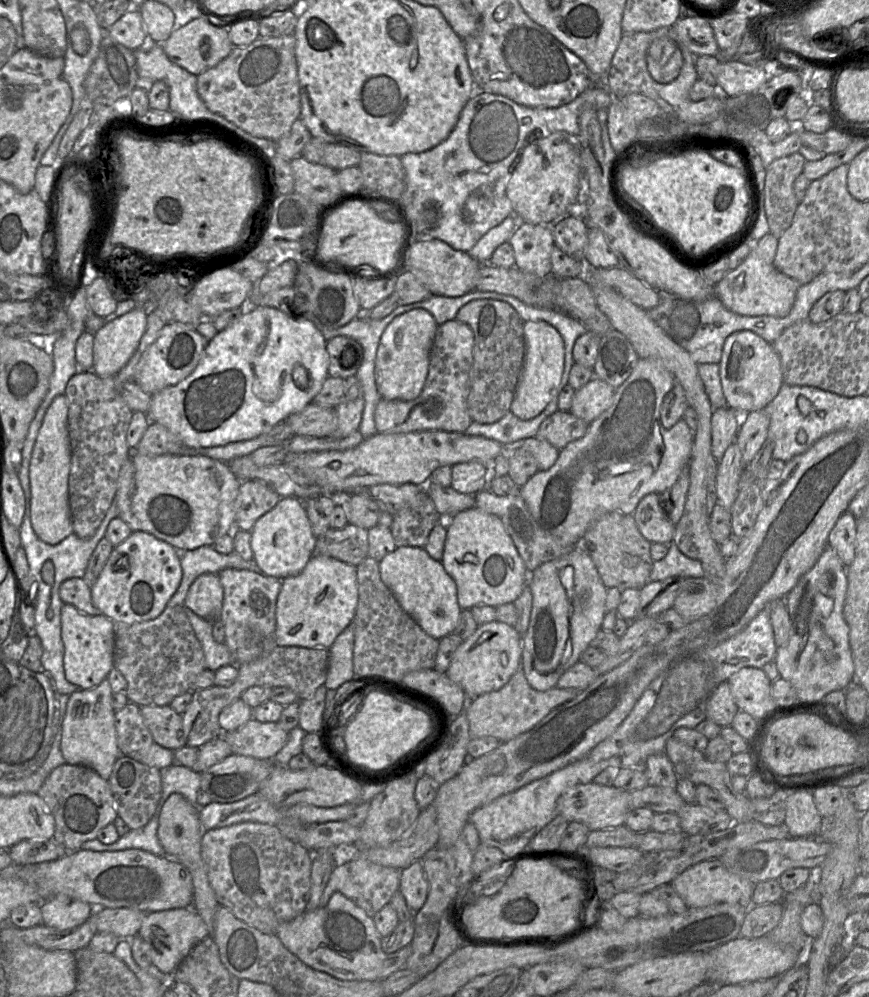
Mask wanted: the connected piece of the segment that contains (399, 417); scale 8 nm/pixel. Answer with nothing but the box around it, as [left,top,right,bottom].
[374,319,474,434]

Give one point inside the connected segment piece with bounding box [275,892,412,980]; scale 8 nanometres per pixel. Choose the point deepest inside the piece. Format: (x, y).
(340, 939)

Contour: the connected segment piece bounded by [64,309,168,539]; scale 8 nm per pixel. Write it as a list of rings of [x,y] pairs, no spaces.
[[[161,309],[148,313],[144,334],[127,364],[115,375],[102,378],[93,370],[77,372],[67,382],[64,395],[68,404],[68,433],[71,447],[71,467],[68,479],[68,497],[73,533],[81,539],[91,538],[104,519],[114,501],[121,467],[130,457],[126,435],[133,411],[118,393],[118,386],[125,381],[134,381],[135,367],[142,353],[156,340],[159,331],[167,324],[166,315]]]

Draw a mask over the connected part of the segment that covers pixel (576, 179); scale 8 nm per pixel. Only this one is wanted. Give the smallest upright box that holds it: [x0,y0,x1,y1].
[507,132,587,227]

